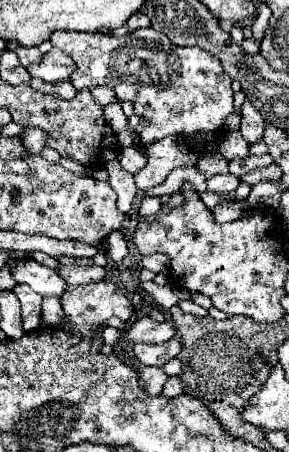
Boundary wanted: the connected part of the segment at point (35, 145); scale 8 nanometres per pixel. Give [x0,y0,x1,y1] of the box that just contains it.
[20,127,46,153]

